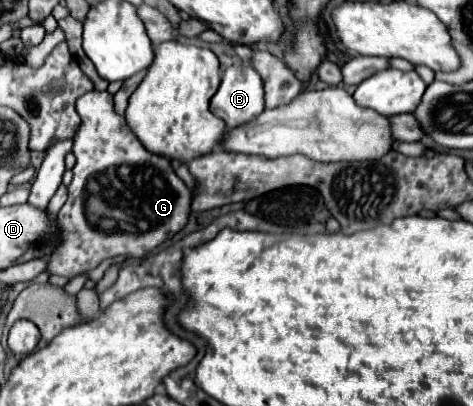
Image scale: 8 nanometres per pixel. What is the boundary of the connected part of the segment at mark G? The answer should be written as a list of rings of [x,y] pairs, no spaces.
[[[90,90],[76,100],[76,110],[82,116],[82,120],[88,122],[82,122],[80,130],[74,136],[74,178],[68,186],[68,200],[58,212],[58,220],[62,222],[64,244],[58,246],[54,258],[50,258],[48,262],[50,274],[62,274],[68,278],[92,270],[102,260],[118,254],[132,254],[134,258],[142,258],[158,244],[162,244],[164,240],[172,238],[178,230],[182,230],[190,214],[190,188],[174,174],[174,168],[168,158],[152,154],[142,146],[142,142],[134,136],[130,126],[126,126],[126,120],[114,112],[112,94]]]

